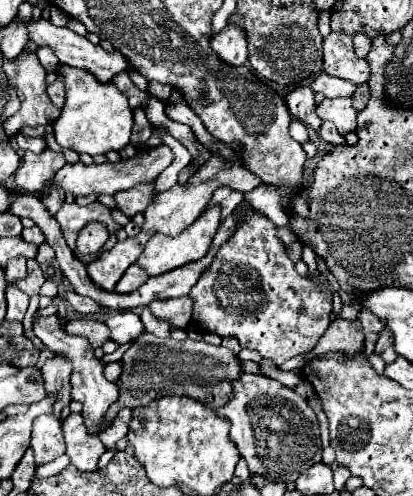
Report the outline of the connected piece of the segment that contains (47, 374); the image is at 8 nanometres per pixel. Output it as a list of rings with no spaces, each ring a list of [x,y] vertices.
[[[54,356],[42,366],[42,380],[46,392],[56,392],[54,416],[60,420],[60,410],[64,404],[70,404],[70,374],[72,364],[64,356]]]

